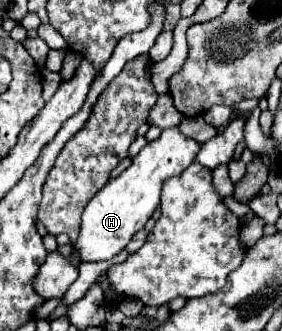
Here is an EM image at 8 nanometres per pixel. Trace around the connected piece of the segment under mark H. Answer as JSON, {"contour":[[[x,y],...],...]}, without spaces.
{"contour":[[[178,127],[164,129],[156,141],[150,141],[134,159],[132,165],[122,171],[116,179],[110,179],[86,205],[82,213],[82,225],[78,241],[72,245],[72,255],[80,263],[96,263],[114,259],[152,217],[160,205],[160,189],[164,179],[180,175],[190,163],[194,163],[200,145],[178,133]]]}

